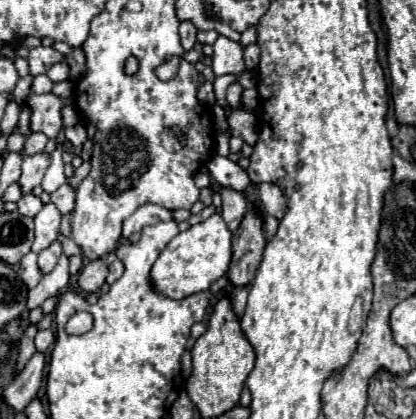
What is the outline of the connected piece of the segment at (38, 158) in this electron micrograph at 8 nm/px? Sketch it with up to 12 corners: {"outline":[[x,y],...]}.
{"outline":[[48,153],[24,157],[22,193],[32,193],[42,183],[50,165]]}

